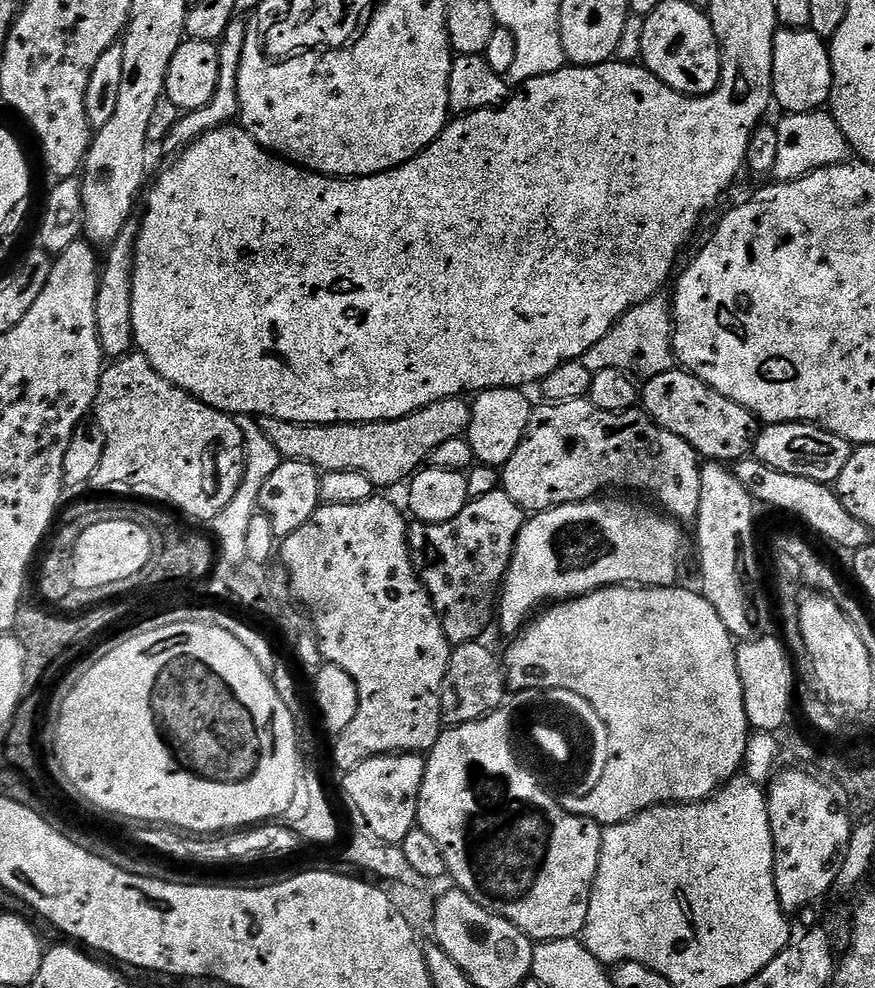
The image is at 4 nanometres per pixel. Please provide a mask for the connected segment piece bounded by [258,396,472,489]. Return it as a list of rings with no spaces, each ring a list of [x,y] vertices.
[[[451,396],[397,420],[373,424],[295,424],[269,416],[259,417],[260,428],[285,460],[313,464],[321,473],[354,470],[366,474],[377,489],[403,485],[429,463],[434,450],[450,438],[464,436],[472,410],[467,399]]]

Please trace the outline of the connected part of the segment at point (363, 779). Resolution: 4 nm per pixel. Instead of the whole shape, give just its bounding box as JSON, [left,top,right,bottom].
[340,752,425,845]

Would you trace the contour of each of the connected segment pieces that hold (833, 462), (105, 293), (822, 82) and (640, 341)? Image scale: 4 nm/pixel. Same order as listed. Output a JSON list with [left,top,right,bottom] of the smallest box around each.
[[755,424,854,485],[96,222,140,358],[772,28,832,113],[582,298,674,378]]

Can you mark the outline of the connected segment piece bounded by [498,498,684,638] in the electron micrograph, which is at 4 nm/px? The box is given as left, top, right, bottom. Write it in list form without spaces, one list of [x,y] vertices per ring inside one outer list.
[[[593,498],[583,500],[581,504],[563,504],[525,519],[524,529],[516,540],[512,565],[504,575],[504,586],[500,589],[498,601],[498,624],[500,620],[500,628],[508,638],[515,637],[533,619],[537,609],[549,602],[572,600],[576,596],[597,592],[599,588],[672,586],[677,583],[680,555],[684,552],[681,525],[659,511],[656,513],[648,508],[631,508],[628,504],[603,504],[602,501]]]

